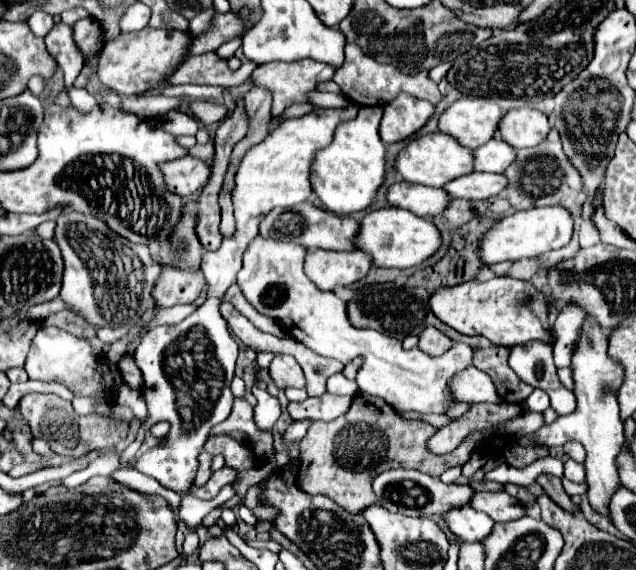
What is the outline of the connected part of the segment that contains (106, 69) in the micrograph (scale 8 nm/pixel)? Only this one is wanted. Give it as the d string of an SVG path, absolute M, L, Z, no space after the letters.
M145 27L137 33L121 33L105 43L97 63L97 75L103 85L115 89L121 95L143 93L153 85L157 85L169 69L175 69L181 63L187 41L189 33L151 29L151 27Z

